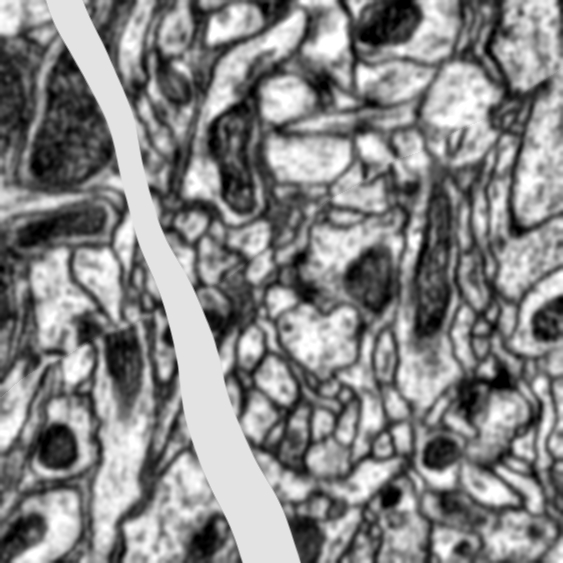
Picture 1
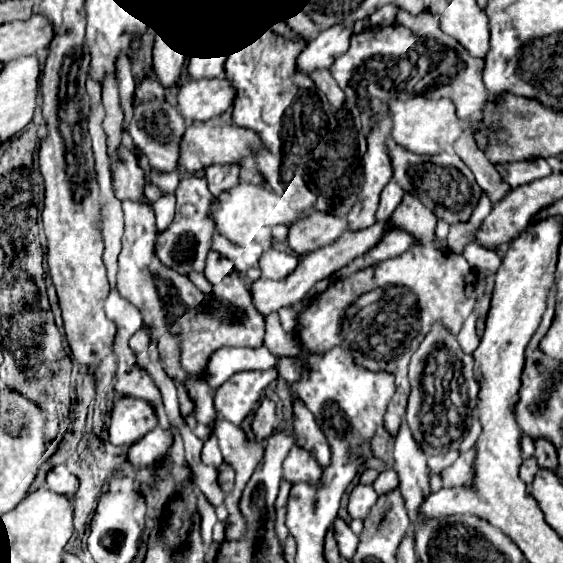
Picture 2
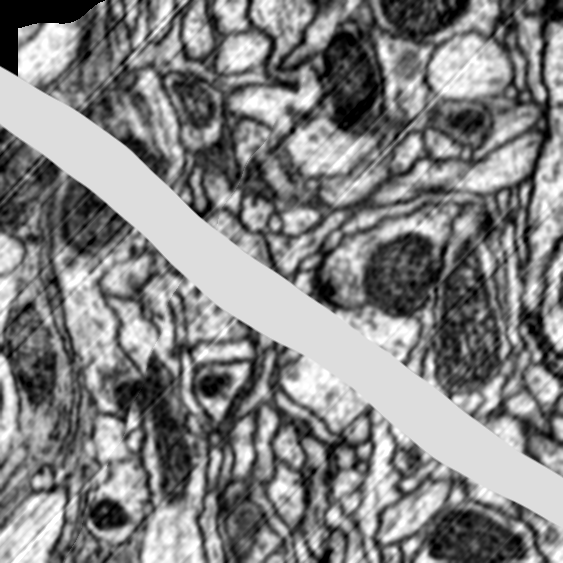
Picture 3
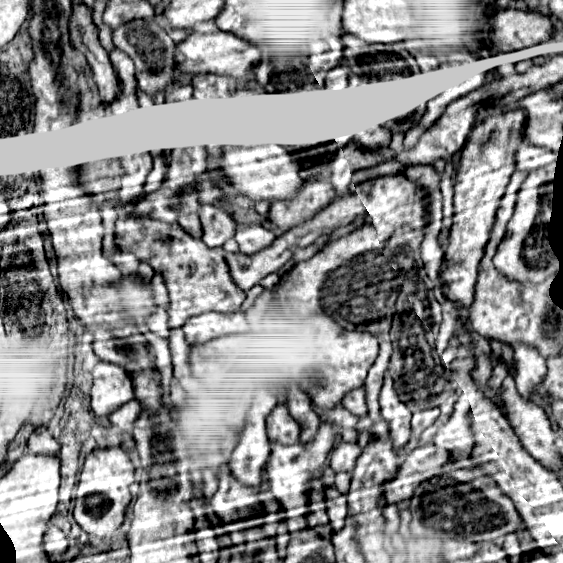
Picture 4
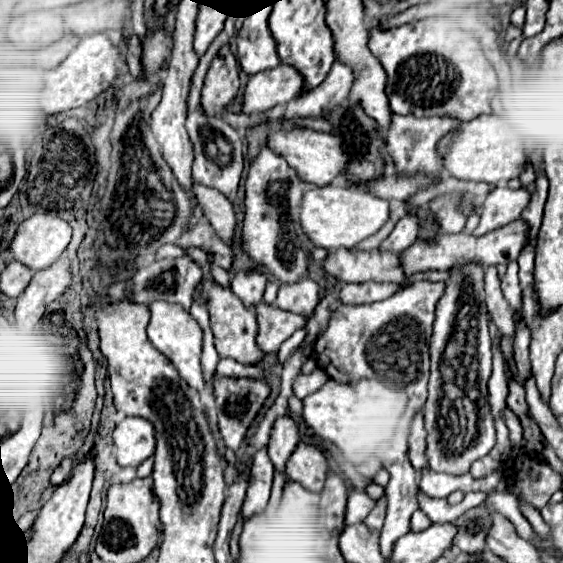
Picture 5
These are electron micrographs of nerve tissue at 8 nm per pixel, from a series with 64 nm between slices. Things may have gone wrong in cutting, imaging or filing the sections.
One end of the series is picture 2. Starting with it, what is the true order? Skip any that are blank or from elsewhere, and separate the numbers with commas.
2, 4, 3, 5, 1

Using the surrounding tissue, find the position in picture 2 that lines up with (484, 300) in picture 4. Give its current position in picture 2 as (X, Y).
(526, 385)

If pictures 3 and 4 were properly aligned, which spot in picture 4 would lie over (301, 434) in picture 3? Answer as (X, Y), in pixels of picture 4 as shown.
(293, 407)

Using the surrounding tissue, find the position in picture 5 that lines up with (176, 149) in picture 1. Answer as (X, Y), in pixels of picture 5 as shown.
(226, 217)

